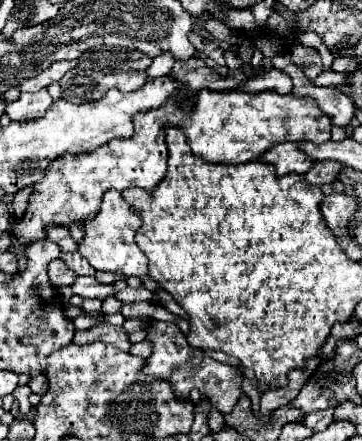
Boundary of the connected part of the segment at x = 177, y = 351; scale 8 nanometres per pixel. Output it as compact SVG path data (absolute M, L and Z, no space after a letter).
M157 320L149 322L149 332L147 332L145 340L151 342L153 352L141 368L143 374L167 380L177 398L189 398L191 390L199 390L209 400L211 408L219 410L223 416L231 412L231 408L243 394L243 388L241 388L243 376L237 366L217 362L211 356L207 356L201 348L189 346L185 340L185 334L173 322L157 322Z

